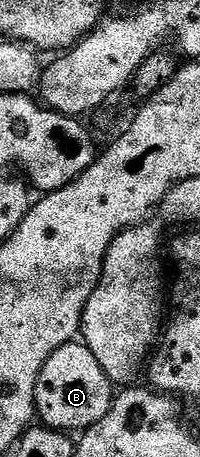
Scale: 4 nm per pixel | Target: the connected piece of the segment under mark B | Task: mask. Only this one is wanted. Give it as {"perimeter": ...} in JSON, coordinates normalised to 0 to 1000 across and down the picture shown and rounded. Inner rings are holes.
{"perimeter":[[[410,748],[310,753],[215,794],[175,847],[175,897],[190,917],[230,934],[340,950],[410,947],[505,923],[505,915],[525,915],[555,893],[560,873],[555,829],[535,825],[525,810],[505,810],[505,792],[465,783],[435,755]]]}

